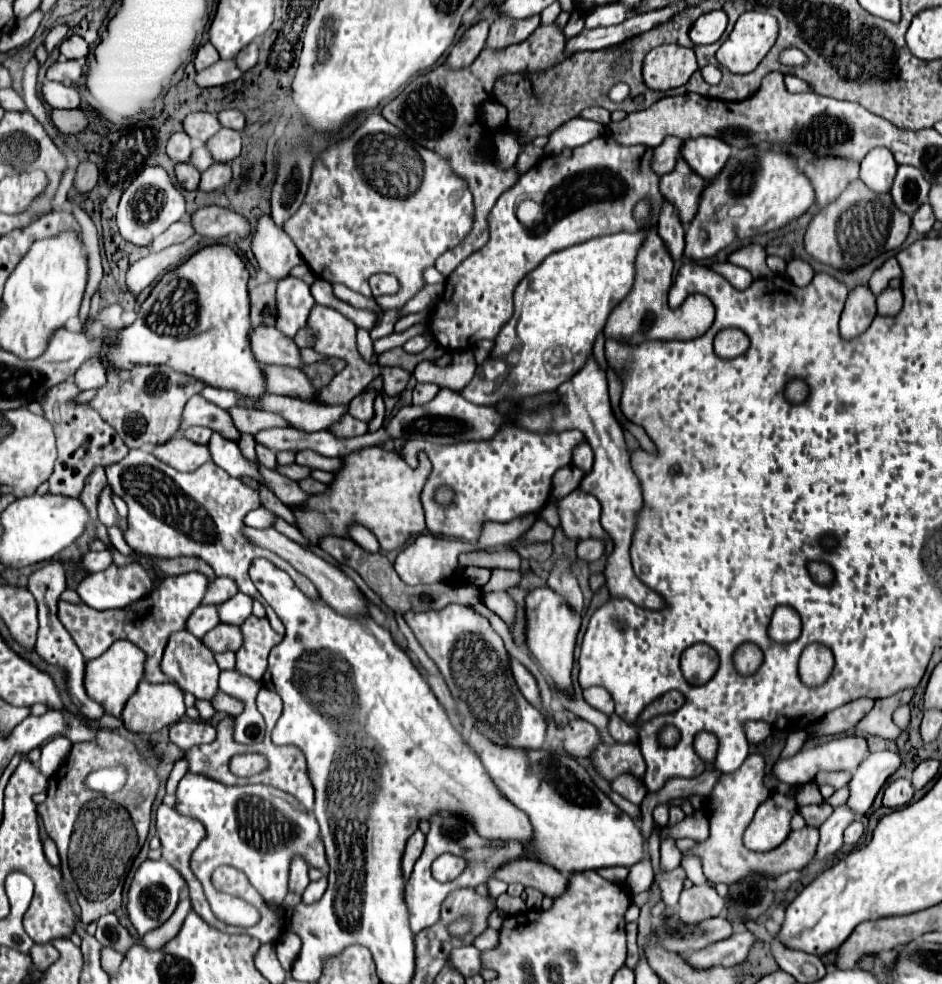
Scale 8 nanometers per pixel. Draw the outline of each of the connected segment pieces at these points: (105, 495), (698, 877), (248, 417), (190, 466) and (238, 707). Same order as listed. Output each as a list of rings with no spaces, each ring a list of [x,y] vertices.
[[[105,486],[105,490],[99,496],[99,504],[97,504],[97,514],[99,514],[99,522],[103,522],[105,526],[121,526],[123,530],[127,528],[127,522],[119,518],[115,504],[113,504],[113,490],[111,486]]]
[[[689,858],[683,862],[683,868],[687,872],[687,878],[693,882],[693,884],[707,884],[707,878],[703,876],[703,870],[701,870],[701,862],[697,858]]]
[[[229,408],[227,412],[231,414],[235,428],[241,434],[257,434],[263,428],[290,426],[279,414],[271,414],[271,412],[249,412],[243,408]]]
[[[173,436],[165,444],[155,446],[153,456],[157,456],[179,472],[193,472],[211,460],[209,446],[191,442],[185,436]]]
[[[219,692],[219,694],[211,700],[211,704],[215,706],[217,712],[223,712],[223,714],[227,714],[227,716],[235,716],[235,712],[243,712],[243,702],[227,696],[225,692]]]

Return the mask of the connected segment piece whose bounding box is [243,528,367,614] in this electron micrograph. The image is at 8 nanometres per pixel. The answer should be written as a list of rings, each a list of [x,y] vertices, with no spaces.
[[[245,528],[243,532],[245,532],[245,536],[247,536],[251,542],[255,542],[255,544],[261,546],[261,548],[273,550],[277,556],[281,556],[283,560],[287,560],[295,570],[299,570],[301,574],[305,574],[305,576],[315,584],[315,588],[319,590],[321,598],[323,598],[331,608],[339,610],[339,614],[363,614],[363,612],[367,612],[367,608],[365,608],[365,596],[363,596],[361,590],[355,586],[355,582],[353,582],[349,576],[345,576],[337,566],[325,562],[323,558],[315,556],[313,552],[309,552],[307,548],[299,546],[297,542],[289,540],[287,536],[279,534],[279,532],[273,530],[273,528],[269,528],[269,530]]]

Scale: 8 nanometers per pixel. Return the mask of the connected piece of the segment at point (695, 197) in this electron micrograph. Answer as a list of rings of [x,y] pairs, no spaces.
[[[679,158],[671,174],[661,176],[661,194],[675,206],[683,226],[689,226],[691,218],[695,218],[703,190],[705,180],[699,178],[699,174],[695,174],[683,158]]]

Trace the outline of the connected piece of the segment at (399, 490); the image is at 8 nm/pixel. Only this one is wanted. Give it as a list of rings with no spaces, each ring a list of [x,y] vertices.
[[[365,448],[357,454],[343,458],[345,466],[337,472],[331,490],[327,494],[315,494],[305,512],[295,512],[299,530],[313,544],[319,536],[347,536],[349,522],[359,522],[371,530],[383,550],[403,546],[411,534],[425,530],[425,518],[421,508],[421,488],[429,476],[431,462],[425,454],[419,454],[419,468],[411,468],[399,454],[385,452],[383,448]]]

